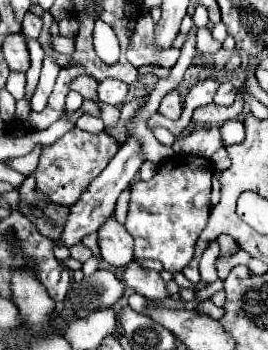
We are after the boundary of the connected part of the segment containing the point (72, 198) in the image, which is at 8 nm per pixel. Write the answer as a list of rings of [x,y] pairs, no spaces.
[[[72,128],[54,146],[42,148],[40,164],[34,172],[38,190],[44,192],[50,202],[56,202],[60,206],[72,206],[78,202],[80,194],[88,188],[88,184],[108,166],[108,160],[112,160],[116,152],[118,144],[108,134],[88,134],[80,128]]]

